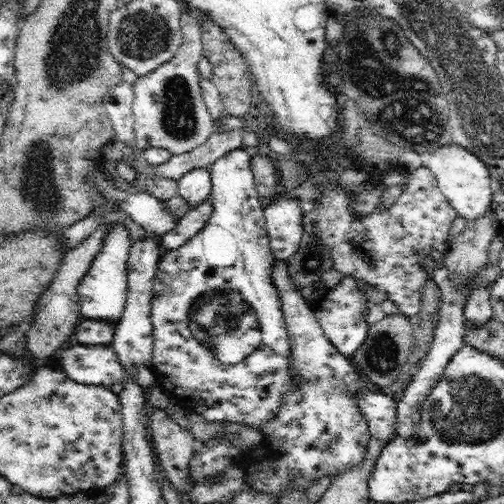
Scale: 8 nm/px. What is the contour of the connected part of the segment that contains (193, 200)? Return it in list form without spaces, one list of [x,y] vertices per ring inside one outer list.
[[[210,167],[192,168],[180,180],[177,180],[177,194],[185,198],[189,208],[196,208],[208,196],[211,196]]]

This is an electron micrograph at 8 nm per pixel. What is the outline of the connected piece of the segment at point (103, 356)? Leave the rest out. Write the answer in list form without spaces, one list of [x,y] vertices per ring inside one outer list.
[[[77,344],[60,351],[60,366],[72,380],[85,385],[107,387],[124,382],[128,373],[120,365],[113,347],[102,344]]]

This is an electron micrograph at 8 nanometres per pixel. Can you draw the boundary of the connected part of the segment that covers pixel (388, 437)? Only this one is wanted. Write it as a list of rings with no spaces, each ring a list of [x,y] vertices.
[[[362,390],[356,392],[356,403],[368,424],[369,433],[382,444],[392,442],[397,436],[397,403],[388,391]]]

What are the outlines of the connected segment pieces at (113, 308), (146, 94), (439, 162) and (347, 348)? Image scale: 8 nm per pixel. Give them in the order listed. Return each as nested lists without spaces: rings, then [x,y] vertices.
[[[118,222],[110,224],[100,254],[96,254],[88,273],[84,275],[77,288],[82,318],[116,324],[120,322],[128,293],[127,260],[132,246],[128,235],[128,230],[123,224]]]
[[[181,9],[183,41],[176,54],[161,64],[150,75],[138,77],[133,84],[133,115],[135,124],[135,148],[165,148],[172,155],[192,152],[196,146],[208,140],[214,133],[214,120],[205,105],[200,90],[197,68],[203,56],[202,29],[198,18],[188,9]]]
[[[454,142],[437,148],[431,153],[427,167],[434,173],[440,192],[456,209],[456,216],[463,216],[470,222],[490,210],[493,194],[488,167],[468,149]]]
[[[344,276],[341,282],[334,286],[332,289],[327,289],[326,296],[313,303],[314,315],[318,319],[318,323],[321,324],[325,332],[325,336],[329,338],[332,345],[340,352],[340,355],[351,358],[354,352],[362,346],[368,335],[368,322],[367,315],[369,314],[369,301],[366,298],[364,290],[361,290],[361,284],[357,283],[357,280],[353,276]]]

